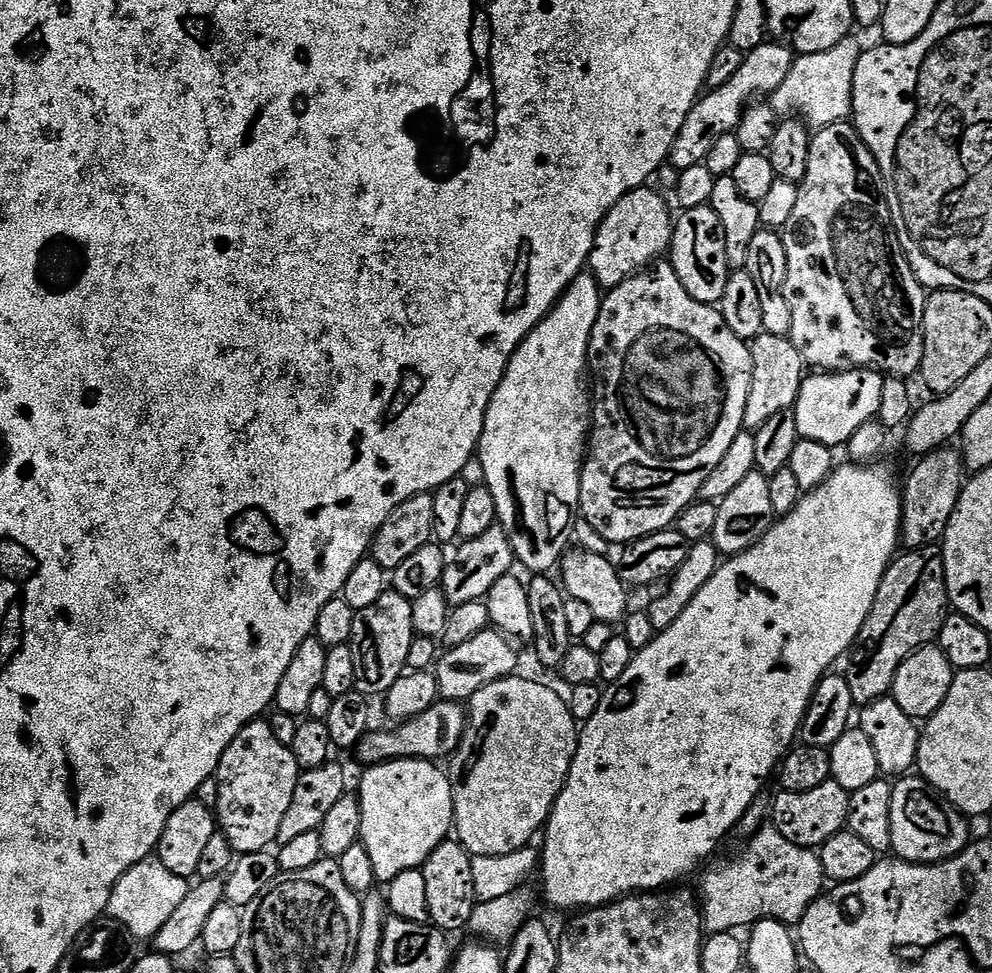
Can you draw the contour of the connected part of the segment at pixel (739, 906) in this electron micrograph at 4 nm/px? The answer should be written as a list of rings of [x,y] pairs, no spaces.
[[[771,826],[760,828],[743,848],[739,857],[718,863],[702,882],[700,901],[705,931],[736,932],[763,919],[797,925],[826,884],[819,855],[813,849],[794,846]]]

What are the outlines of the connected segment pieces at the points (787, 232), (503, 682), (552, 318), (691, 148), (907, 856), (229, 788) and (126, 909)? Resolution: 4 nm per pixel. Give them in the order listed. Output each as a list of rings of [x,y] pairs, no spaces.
[[[843,122],[827,125],[813,135],[810,142],[810,162],[806,162],[806,174],[799,182],[798,202],[790,213],[790,222],[782,230],[786,246],[786,282],[784,293],[786,302],[790,302],[790,339],[802,354],[805,365],[809,369],[821,372],[849,372],[855,368],[875,368],[892,378],[912,378],[920,371],[920,363],[924,357],[924,301],[926,288],[922,283],[913,261],[902,250],[902,242],[898,238],[898,230],[894,226],[892,211],[888,205],[888,197],[884,187],[884,176],[880,172],[874,154],[861,138],[855,123]]]
[[[513,674],[490,682],[482,686],[472,695],[472,699],[466,704],[466,723],[464,725],[464,737],[460,740],[460,745],[456,747],[450,763],[450,779],[452,781],[452,815],[454,817],[454,836],[459,840],[469,854],[474,856],[502,856],[514,854],[520,848],[529,847],[533,843],[535,836],[547,825],[548,816],[552,813],[552,808],[556,805],[556,799],[560,791],[564,789],[566,778],[570,774],[570,766],[576,757],[576,742],[578,739],[578,721],[572,716],[572,711],[568,709],[567,699],[563,695],[559,696],[552,688],[547,688],[544,684],[539,684],[536,680],[527,680],[521,674]]]
[[[576,276],[546,318],[518,346],[486,410],[478,449],[484,484],[494,494],[499,527],[506,530],[519,567],[529,568],[532,574],[551,573],[574,536],[572,519],[577,519],[580,510],[580,472],[594,407],[586,375],[588,343],[601,299],[595,276]]]
[[[765,42],[745,55],[742,70],[738,70],[738,74],[734,74],[730,82],[705,91],[690,110],[690,114],[686,114],[686,122],[682,122],[682,130],[678,130],[678,138],[674,138],[670,162],[677,171],[682,173],[690,170],[690,166],[705,163],[714,142],[735,133],[745,108],[757,99],[756,92],[771,94],[778,90],[791,70],[793,59],[794,53],[787,43]]]
[[[909,774],[892,790],[890,834],[892,852],[911,864],[942,864],[968,847],[968,824],[964,813],[945,800],[923,776]]]
[[[267,719],[251,720],[222,754],[215,780],[220,783],[215,813],[219,827],[237,854],[271,849],[278,838],[278,825],[294,799],[294,786],[302,769],[289,745],[274,738]]]
[[[145,862],[136,864],[130,870],[126,870],[123,880],[119,880],[114,886],[112,897],[108,903],[107,915],[124,924],[136,935],[137,941],[148,942],[158,934],[160,927],[166,923],[166,918],[178,910],[182,898],[186,898],[189,881],[183,876],[166,870],[159,862]]]

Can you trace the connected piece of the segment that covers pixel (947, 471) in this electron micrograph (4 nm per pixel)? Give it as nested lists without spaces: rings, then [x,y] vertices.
[[[956,446],[935,448],[915,461],[908,481],[902,484],[902,507],[900,509],[900,539],[905,549],[931,548],[939,545],[946,534],[946,526],[950,526],[950,518],[960,501],[960,491],[966,483],[964,457]]]

